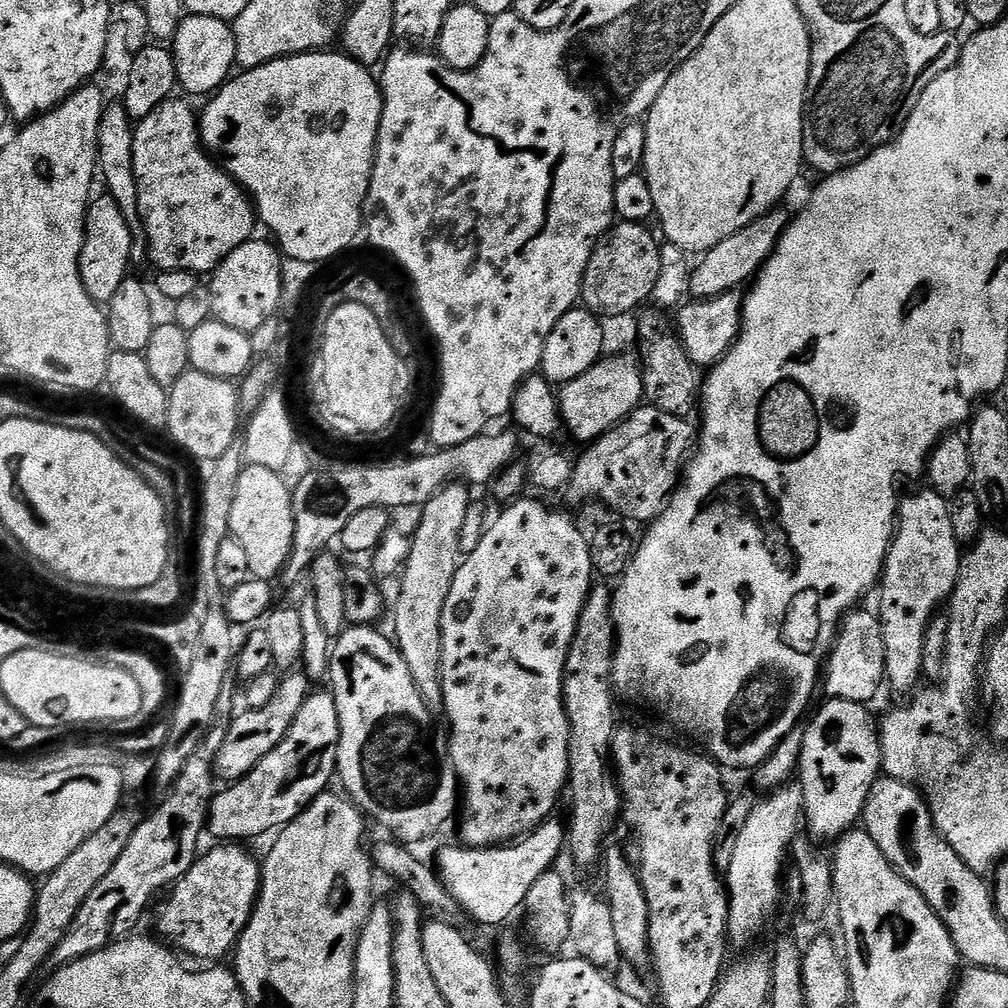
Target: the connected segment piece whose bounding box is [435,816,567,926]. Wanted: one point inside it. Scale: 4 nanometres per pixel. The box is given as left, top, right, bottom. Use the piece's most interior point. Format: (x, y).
(489, 884)

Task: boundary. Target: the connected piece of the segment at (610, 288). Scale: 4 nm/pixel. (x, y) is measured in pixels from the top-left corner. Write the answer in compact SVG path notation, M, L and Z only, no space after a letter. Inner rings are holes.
M619 221L609 228L608 232L595 244L586 266L586 274L583 275L580 299L583 307L587 308L593 316L601 319L631 315L632 310L651 297L661 268L661 245L659 241L656 242L647 228L644 224Z

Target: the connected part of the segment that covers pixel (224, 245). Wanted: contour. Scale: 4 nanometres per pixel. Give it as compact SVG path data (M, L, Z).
M169 98L158 105L133 131L134 178L147 240L147 259L156 263L160 272L186 270L211 274L238 246L253 239L258 217L248 193L205 153L200 143L197 113L176 99Z

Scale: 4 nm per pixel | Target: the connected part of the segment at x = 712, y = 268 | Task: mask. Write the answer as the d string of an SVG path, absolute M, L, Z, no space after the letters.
M773 210L750 222L742 230L738 230L730 238L718 242L709 252L699 257L700 265L691 269L688 277L688 292L698 300L712 300L715 296L724 296L727 292L737 291L741 286L747 285L755 277L767 260L780 236L790 223L789 213Z

